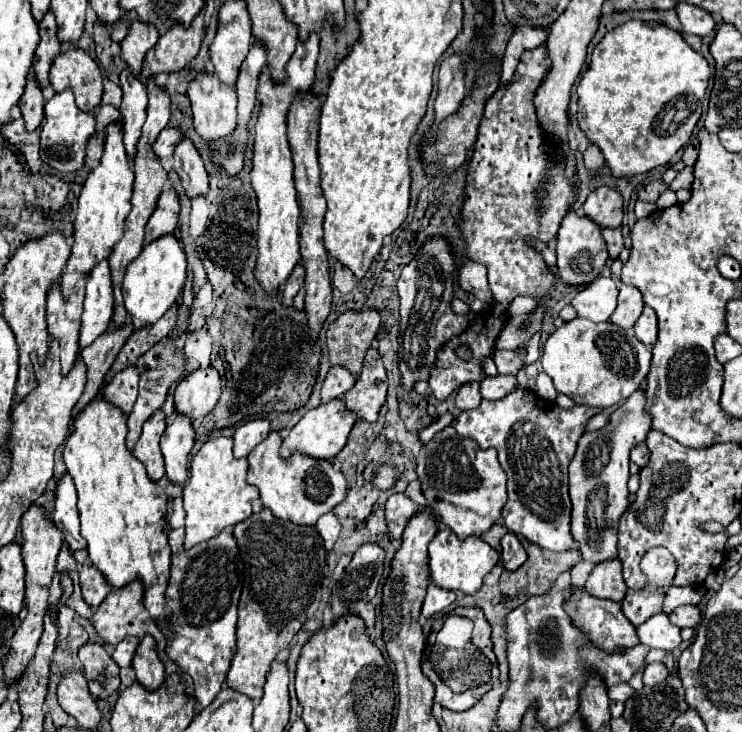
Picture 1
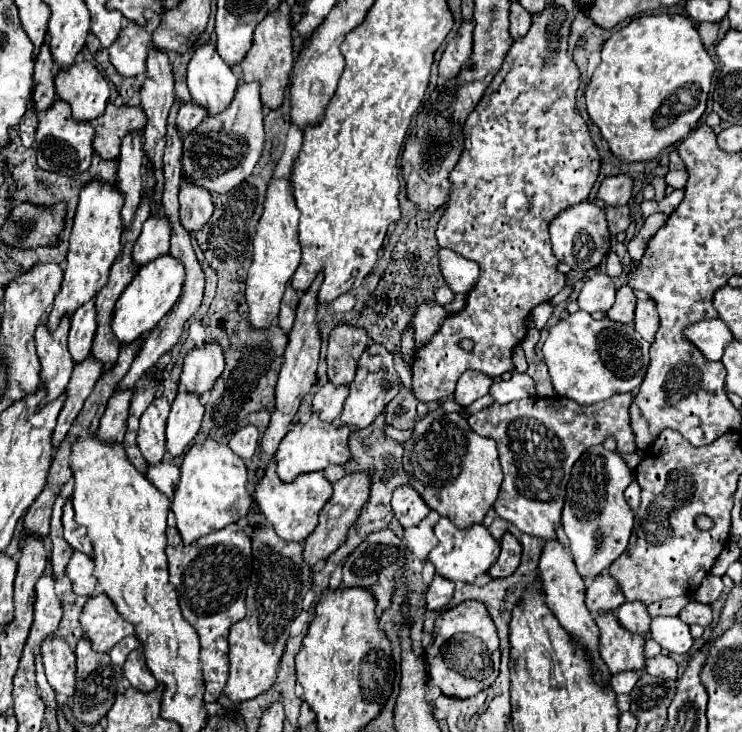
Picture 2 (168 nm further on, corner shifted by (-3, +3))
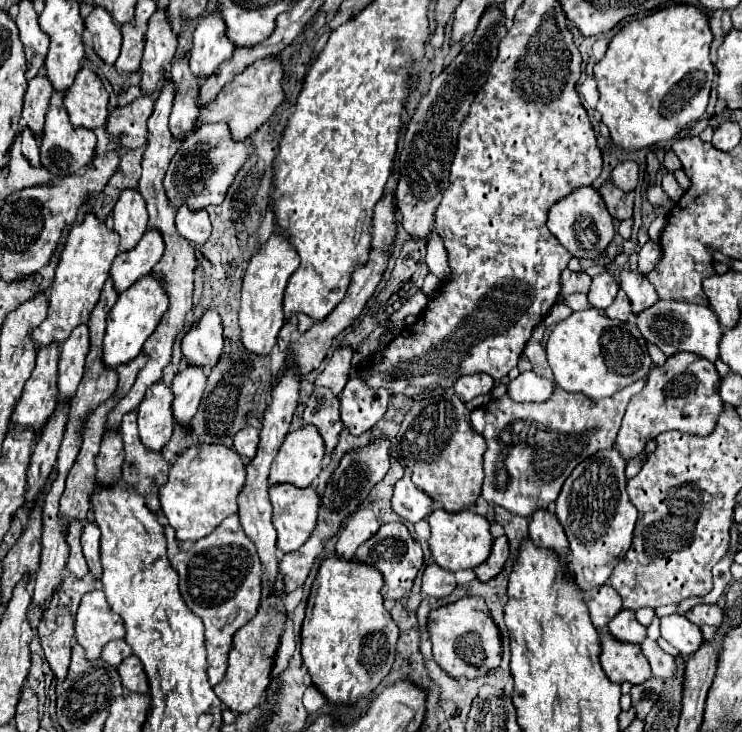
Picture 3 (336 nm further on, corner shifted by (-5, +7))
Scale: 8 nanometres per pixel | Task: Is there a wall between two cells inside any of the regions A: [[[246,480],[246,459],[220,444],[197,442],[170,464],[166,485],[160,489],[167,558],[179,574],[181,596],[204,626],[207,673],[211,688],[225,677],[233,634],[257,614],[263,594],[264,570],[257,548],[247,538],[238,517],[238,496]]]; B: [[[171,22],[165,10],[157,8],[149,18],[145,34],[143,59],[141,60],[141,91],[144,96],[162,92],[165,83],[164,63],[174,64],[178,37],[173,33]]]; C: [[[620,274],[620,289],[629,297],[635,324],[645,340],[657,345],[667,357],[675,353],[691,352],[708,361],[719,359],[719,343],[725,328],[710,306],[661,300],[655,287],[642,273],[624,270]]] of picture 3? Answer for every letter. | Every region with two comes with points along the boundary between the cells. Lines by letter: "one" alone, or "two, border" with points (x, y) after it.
A: two, border (237, 514), (227, 516), (212, 531), (197, 540), (178, 540), (174, 531), (164, 523)
B: one
C: two, border (660, 298), (647, 308), (634, 317)

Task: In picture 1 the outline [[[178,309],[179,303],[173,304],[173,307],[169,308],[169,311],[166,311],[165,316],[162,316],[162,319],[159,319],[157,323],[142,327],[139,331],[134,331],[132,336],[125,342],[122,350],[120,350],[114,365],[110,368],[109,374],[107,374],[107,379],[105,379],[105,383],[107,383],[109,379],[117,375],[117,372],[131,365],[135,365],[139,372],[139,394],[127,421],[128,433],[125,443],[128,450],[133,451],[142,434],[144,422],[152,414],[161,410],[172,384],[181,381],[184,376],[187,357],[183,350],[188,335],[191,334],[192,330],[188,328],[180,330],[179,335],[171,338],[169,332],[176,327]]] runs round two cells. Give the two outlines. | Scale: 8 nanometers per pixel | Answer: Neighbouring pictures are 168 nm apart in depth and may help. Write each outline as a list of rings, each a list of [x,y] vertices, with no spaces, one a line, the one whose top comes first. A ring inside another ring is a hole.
[[[179,303],[173,304],[173,307],[169,308],[169,311],[166,311],[165,316],[162,316],[162,319],[159,319],[157,323],[133,332],[132,336],[125,342],[122,350],[120,350],[118,357],[116,357],[114,365],[110,368],[109,374],[107,374],[105,383],[117,375],[117,372],[135,365],[139,356],[142,356],[149,348],[152,348],[161,338],[169,336],[171,329],[176,327],[178,309]]]
[[[187,328],[180,330],[180,334],[173,338],[171,338],[170,335],[161,338],[152,348],[149,348],[142,356],[138,357],[135,366],[139,372],[139,394],[134,403],[134,407],[132,407],[132,411],[130,411],[130,415],[128,415],[128,433],[125,438],[128,450],[133,451],[136,442],[138,442],[142,434],[144,422],[146,422],[152,414],[161,410],[172,384],[181,381],[184,376],[187,357],[183,350],[191,331],[192,330]]]

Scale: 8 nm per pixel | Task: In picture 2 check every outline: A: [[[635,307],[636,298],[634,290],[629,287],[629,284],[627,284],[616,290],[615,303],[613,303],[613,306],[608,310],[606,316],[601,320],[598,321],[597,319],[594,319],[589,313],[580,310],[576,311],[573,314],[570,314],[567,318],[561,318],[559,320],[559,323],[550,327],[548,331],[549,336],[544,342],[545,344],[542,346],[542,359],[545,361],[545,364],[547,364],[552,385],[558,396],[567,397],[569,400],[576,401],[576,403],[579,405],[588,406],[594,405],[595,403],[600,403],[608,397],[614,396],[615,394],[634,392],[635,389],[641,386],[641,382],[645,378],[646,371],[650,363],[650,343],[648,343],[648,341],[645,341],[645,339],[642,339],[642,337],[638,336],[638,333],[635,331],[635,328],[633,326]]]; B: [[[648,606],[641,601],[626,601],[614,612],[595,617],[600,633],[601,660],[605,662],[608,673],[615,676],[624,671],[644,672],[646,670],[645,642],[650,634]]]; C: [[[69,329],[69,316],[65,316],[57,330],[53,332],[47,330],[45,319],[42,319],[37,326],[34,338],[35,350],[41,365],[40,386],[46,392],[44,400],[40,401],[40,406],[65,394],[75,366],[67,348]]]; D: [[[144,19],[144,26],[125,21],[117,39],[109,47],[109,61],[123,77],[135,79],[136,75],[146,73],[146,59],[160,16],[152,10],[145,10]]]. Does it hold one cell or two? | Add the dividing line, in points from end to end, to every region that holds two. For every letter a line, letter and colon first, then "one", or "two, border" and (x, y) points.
A: two, border (606, 316), (618, 322), (632, 324)
B: two, border (614, 612), (616, 621), (626, 630), (643, 634), (646, 637)
C: one
D: one

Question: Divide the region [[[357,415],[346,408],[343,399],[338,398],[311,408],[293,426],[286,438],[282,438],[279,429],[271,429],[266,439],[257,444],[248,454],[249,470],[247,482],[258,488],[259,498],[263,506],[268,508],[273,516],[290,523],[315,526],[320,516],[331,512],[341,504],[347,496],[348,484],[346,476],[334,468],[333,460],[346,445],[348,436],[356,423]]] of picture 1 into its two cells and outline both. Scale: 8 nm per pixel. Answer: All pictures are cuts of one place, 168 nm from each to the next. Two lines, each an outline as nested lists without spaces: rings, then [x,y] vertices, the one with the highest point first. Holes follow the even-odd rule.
[[[341,398],[322,403],[318,408],[311,408],[284,438],[280,454],[286,459],[295,454],[307,455],[315,459],[334,459],[346,445],[357,418],[355,413],[346,408]]]
[[[271,429],[266,439],[257,444],[256,448],[247,456],[249,462],[247,482],[258,488],[263,506],[268,508],[273,516],[294,524],[315,526],[320,516],[333,511],[346,498],[348,492],[346,476],[342,471],[334,468],[334,464],[332,464],[334,459],[315,459],[301,454],[292,455],[289,459],[283,458],[280,454],[282,444],[283,438],[279,429]]]

